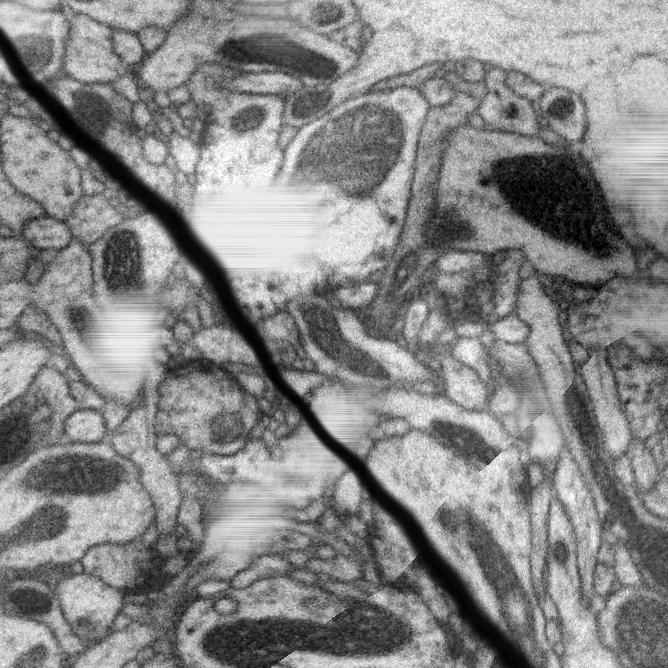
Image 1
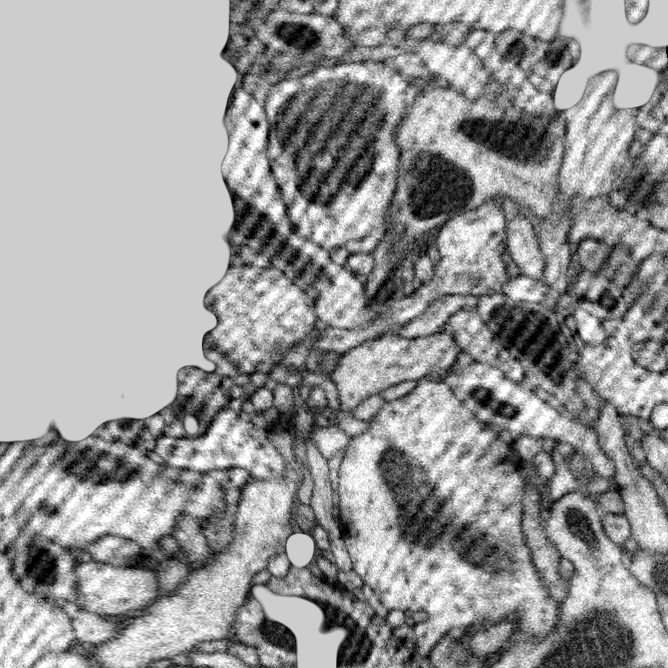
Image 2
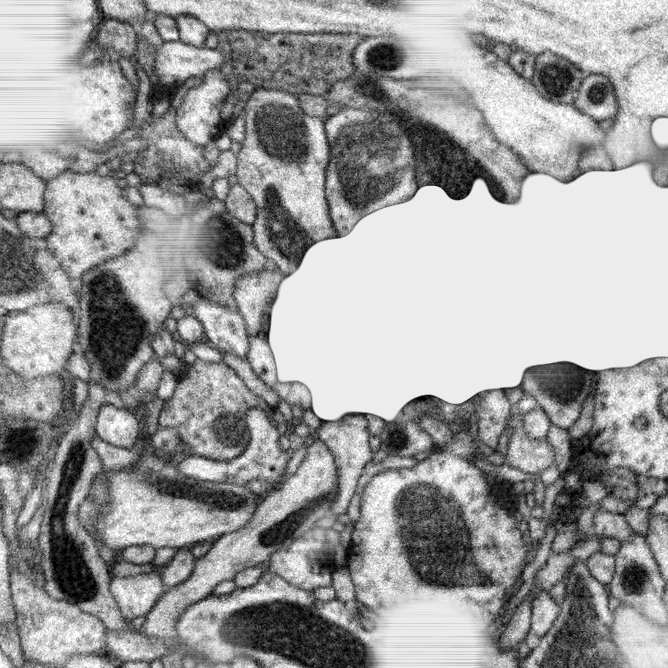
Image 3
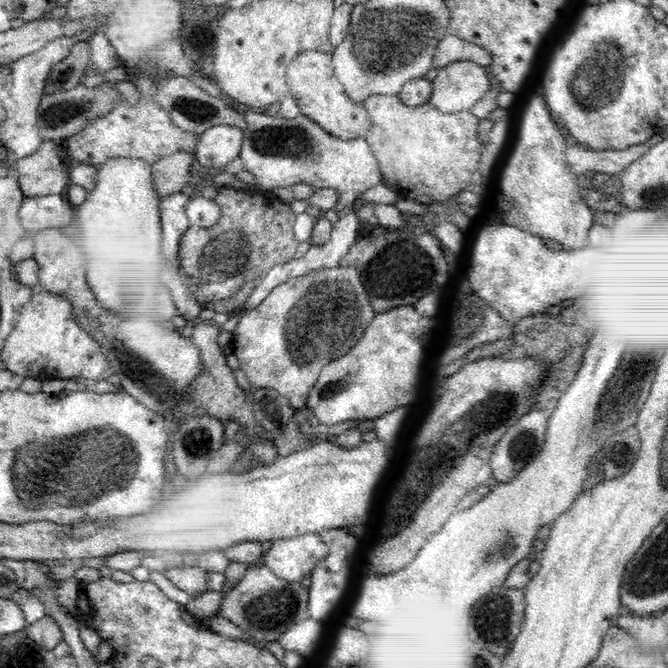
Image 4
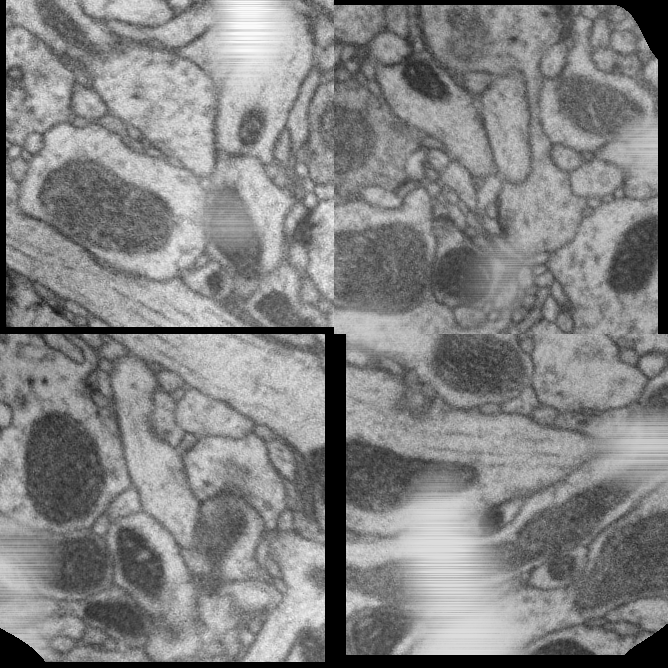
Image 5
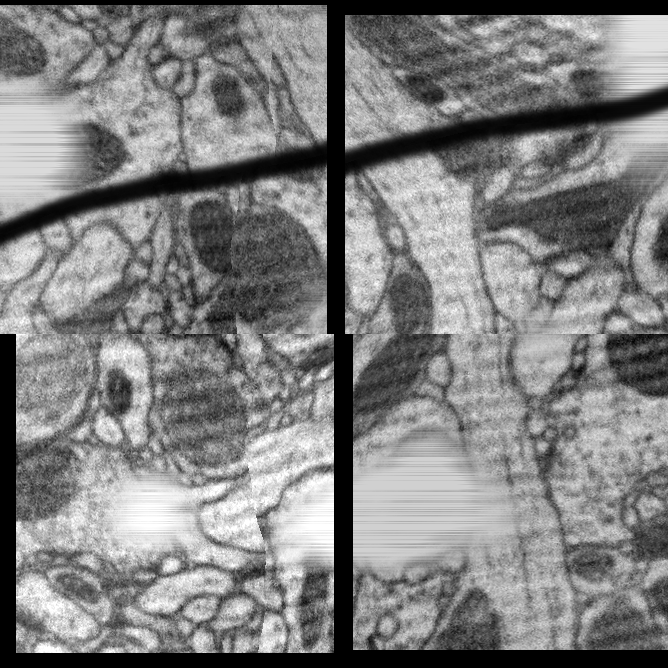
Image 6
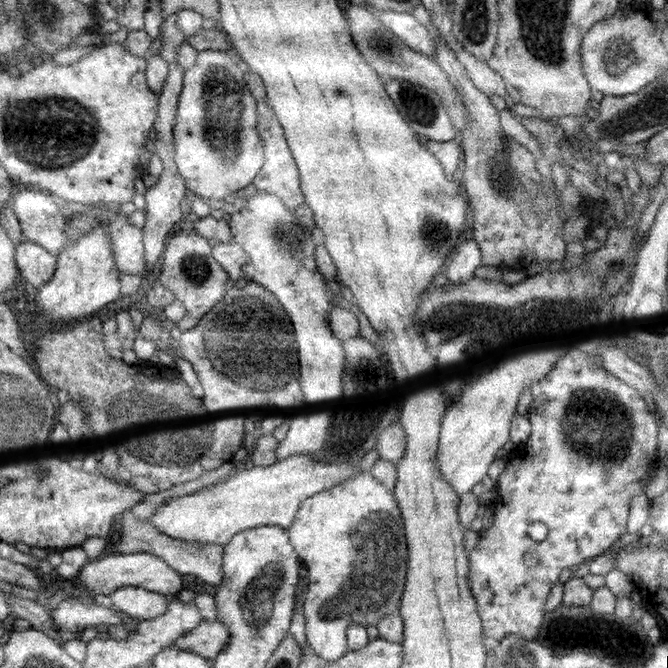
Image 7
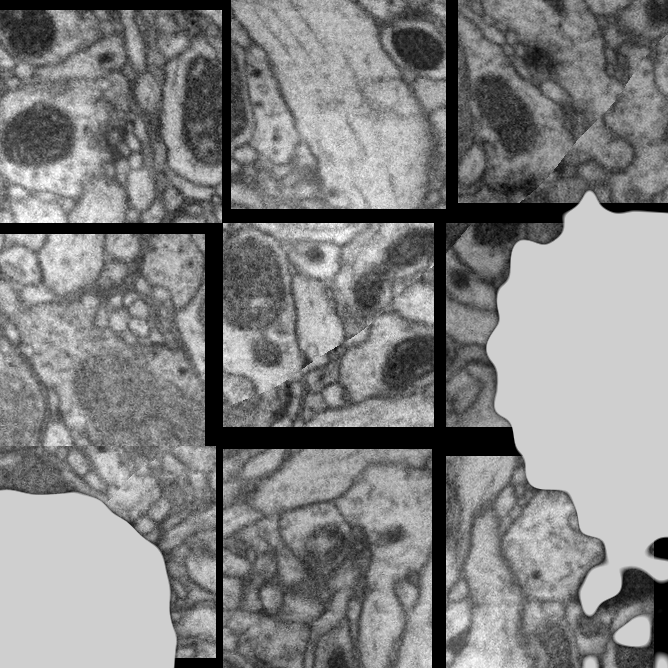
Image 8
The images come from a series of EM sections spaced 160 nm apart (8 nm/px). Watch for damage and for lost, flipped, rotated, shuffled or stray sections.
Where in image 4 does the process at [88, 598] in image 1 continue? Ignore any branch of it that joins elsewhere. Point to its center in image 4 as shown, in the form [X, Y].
[39, 176]

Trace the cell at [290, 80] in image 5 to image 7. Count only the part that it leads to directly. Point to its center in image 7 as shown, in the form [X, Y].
[252, 498]

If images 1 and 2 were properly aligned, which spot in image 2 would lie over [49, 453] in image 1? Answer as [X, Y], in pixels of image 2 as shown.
[31, 447]

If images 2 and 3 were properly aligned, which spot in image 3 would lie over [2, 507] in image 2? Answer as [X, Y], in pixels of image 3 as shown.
[41, 515]

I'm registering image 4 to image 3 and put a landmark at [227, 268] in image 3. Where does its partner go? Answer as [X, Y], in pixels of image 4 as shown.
[374, 268]

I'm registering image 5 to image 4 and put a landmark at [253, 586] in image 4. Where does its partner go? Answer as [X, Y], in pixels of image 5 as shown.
[147, 400]

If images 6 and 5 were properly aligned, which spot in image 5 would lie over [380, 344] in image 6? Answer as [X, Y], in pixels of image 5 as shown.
[270, 260]

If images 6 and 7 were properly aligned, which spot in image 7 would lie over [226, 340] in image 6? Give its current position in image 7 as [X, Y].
[188, 385]

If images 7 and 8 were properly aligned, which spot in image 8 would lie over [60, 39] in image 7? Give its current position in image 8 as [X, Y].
[41, 40]

